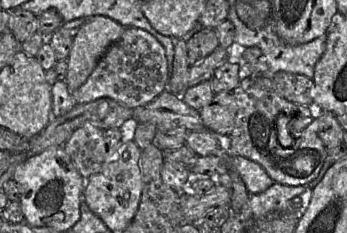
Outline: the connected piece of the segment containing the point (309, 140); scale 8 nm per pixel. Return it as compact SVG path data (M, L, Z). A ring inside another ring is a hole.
M251 74L241 79L233 90L233 96L237 104L234 127L229 137L220 137L228 153L259 163L274 182L280 184L308 185L318 176L327 159L327 148L318 135L318 112L312 105L303 106L286 100L271 76L262 74ZM280 114L293 118L294 143L288 148L282 147L277 139L276 121Z

